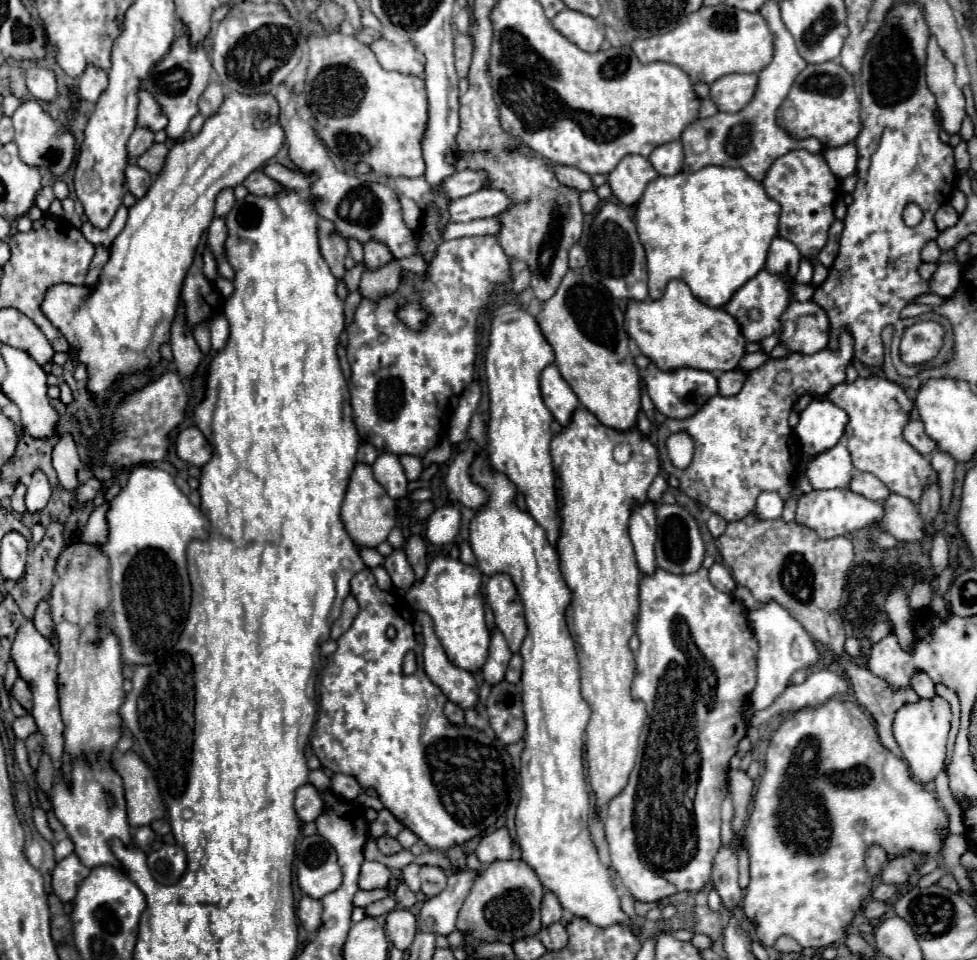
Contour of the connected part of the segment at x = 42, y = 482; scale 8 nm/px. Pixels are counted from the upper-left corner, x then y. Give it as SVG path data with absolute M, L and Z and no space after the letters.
M36 469L30 475L30 481L28 481L28 493L26 493L28 513L34 513L34 511L44 509L44 505L48 503L48 497L51 497L51 495L52 487L48 483L48 477L42 471Z

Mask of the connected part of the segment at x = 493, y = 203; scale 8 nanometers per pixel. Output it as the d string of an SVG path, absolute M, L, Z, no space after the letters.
M482 189L468 197L460 197L450 203L448 213L452 221L472 221L482 217L496 217L514 205L510 195L500 189Z

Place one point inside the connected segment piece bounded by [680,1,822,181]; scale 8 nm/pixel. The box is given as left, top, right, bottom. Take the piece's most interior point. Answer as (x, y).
(750, 140)

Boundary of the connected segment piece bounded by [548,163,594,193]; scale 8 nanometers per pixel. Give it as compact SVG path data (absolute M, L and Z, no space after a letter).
M548 163L548 165L554 169L556 179L558 179L562 185L566 185L566 187L570 187L570 189L576 189L576 191L580 191L580 193L594 189L594 185L592 185L592 181L590 181L590 175L582 173L580 169L568 167L568 165L558 165L558 163Z

